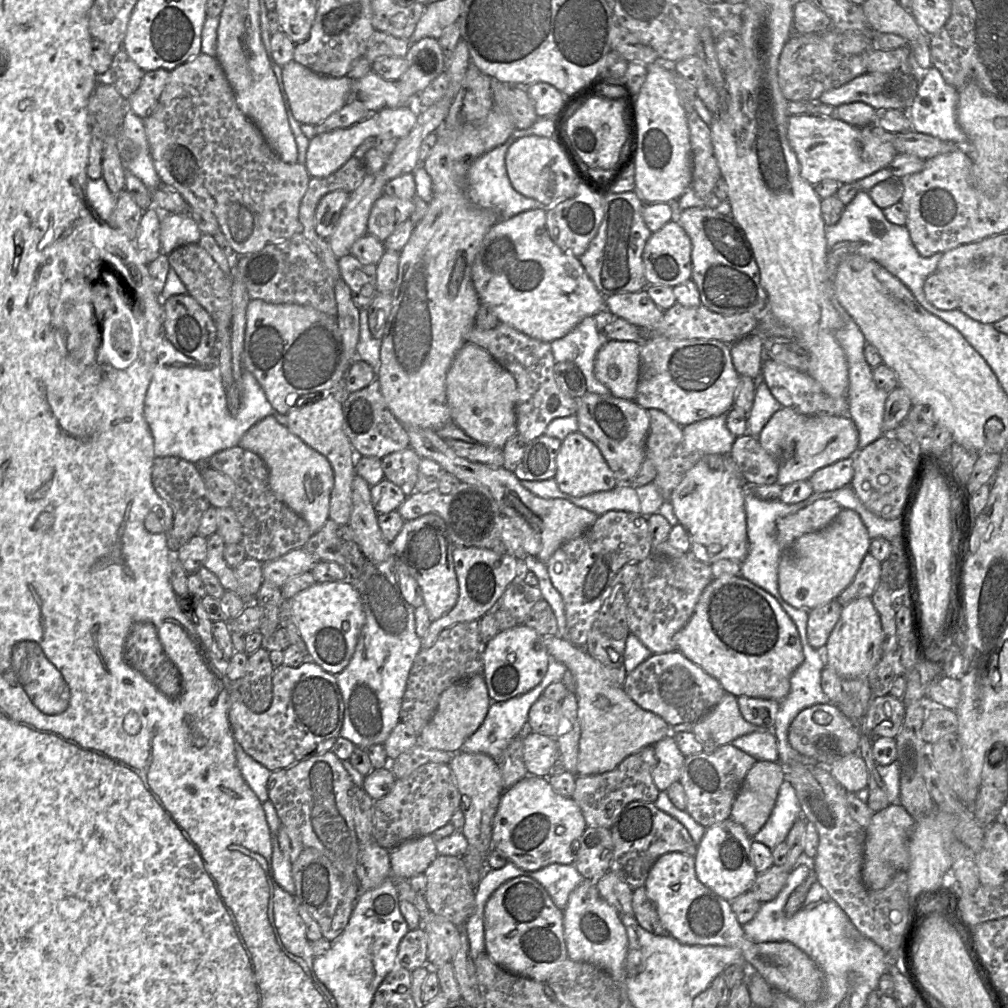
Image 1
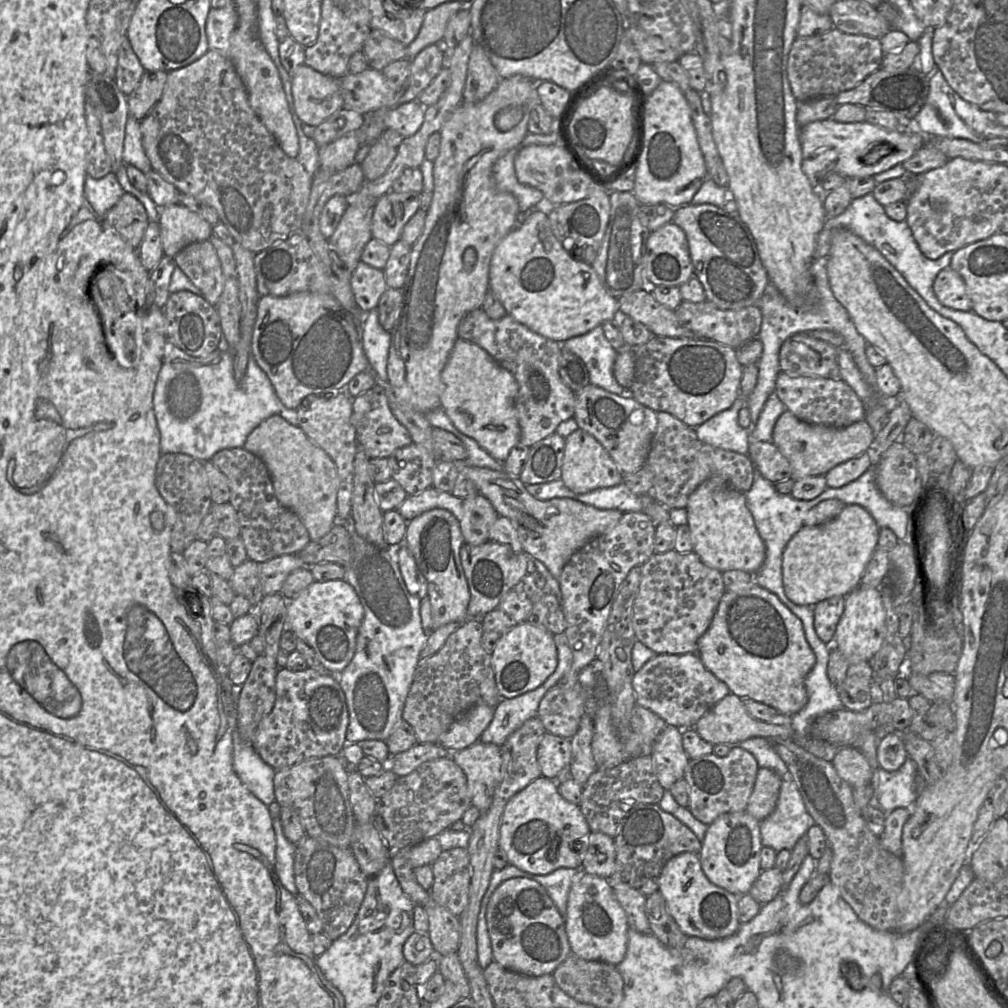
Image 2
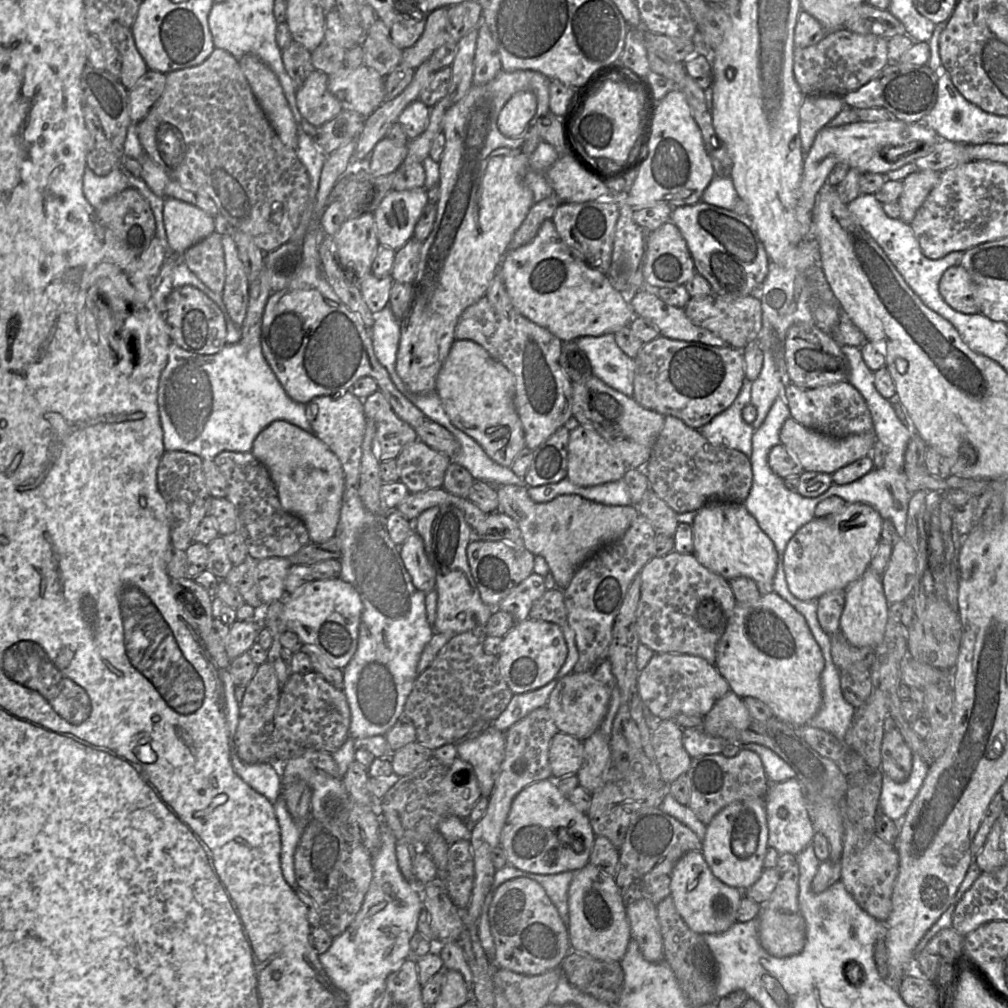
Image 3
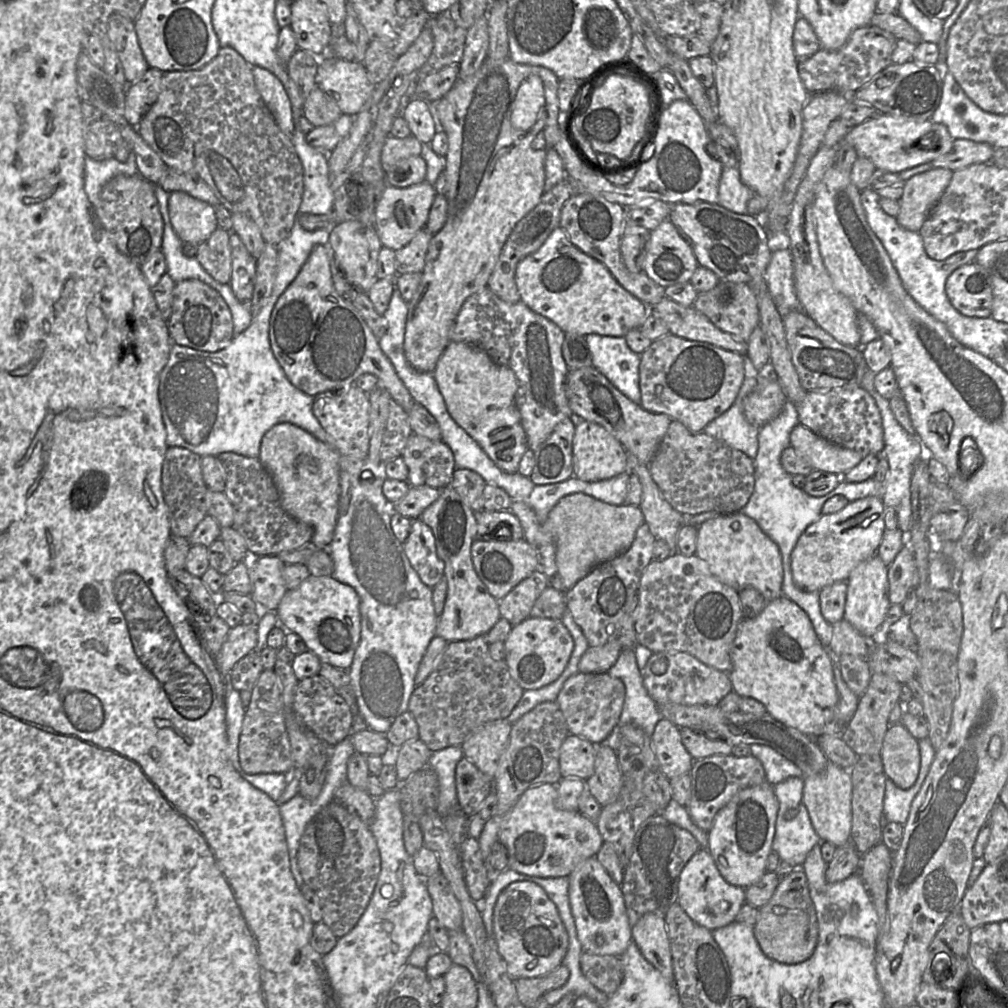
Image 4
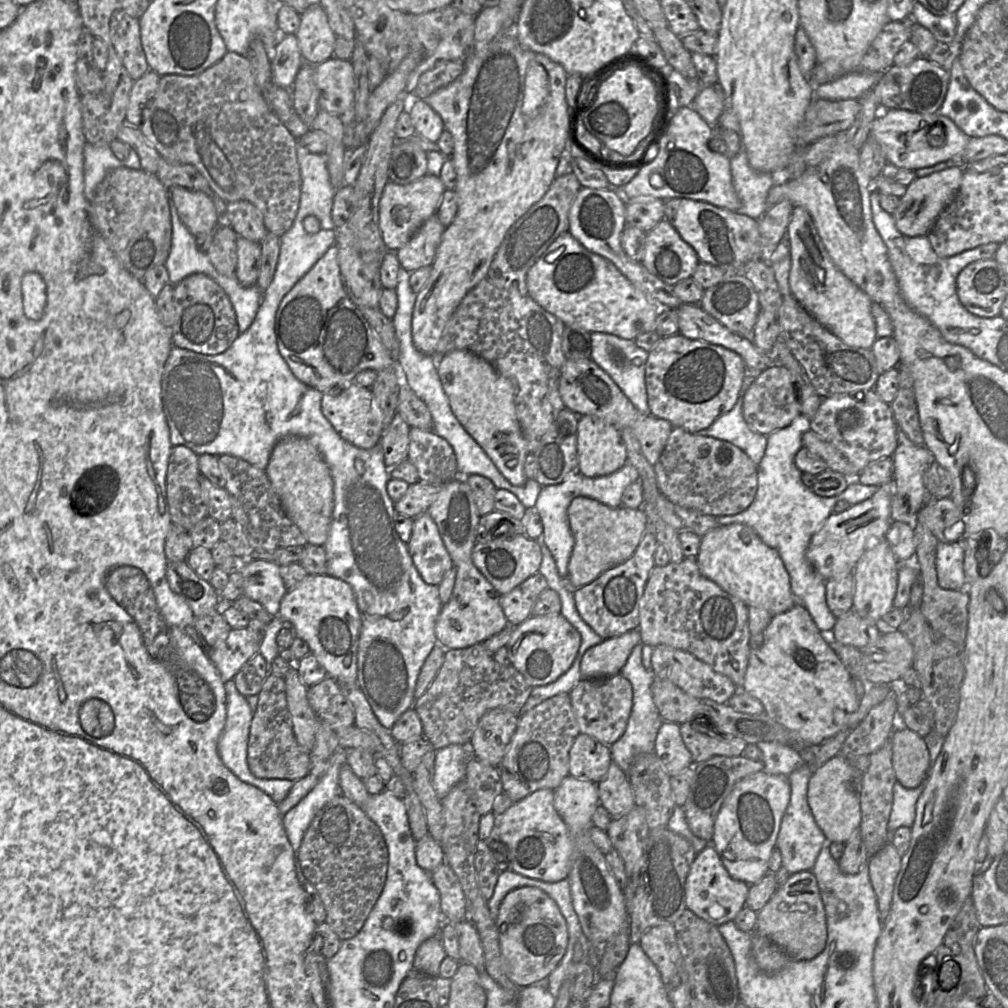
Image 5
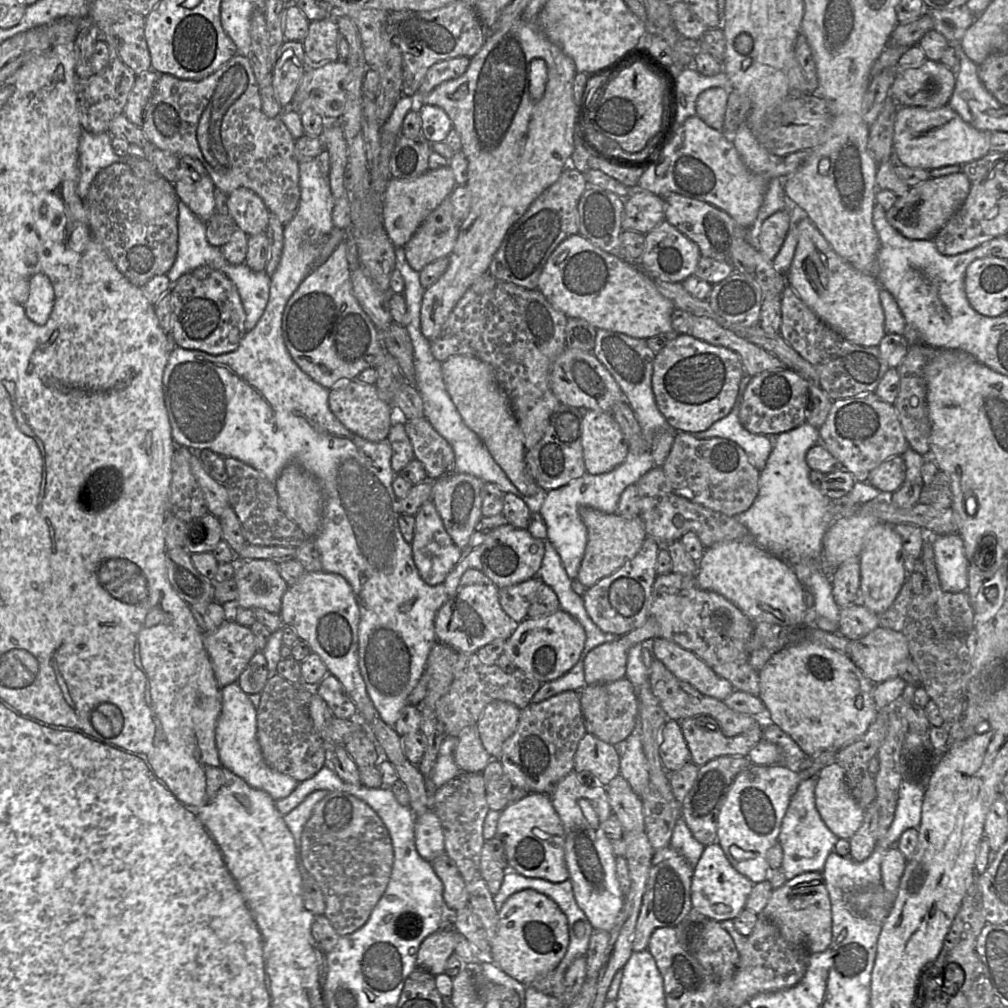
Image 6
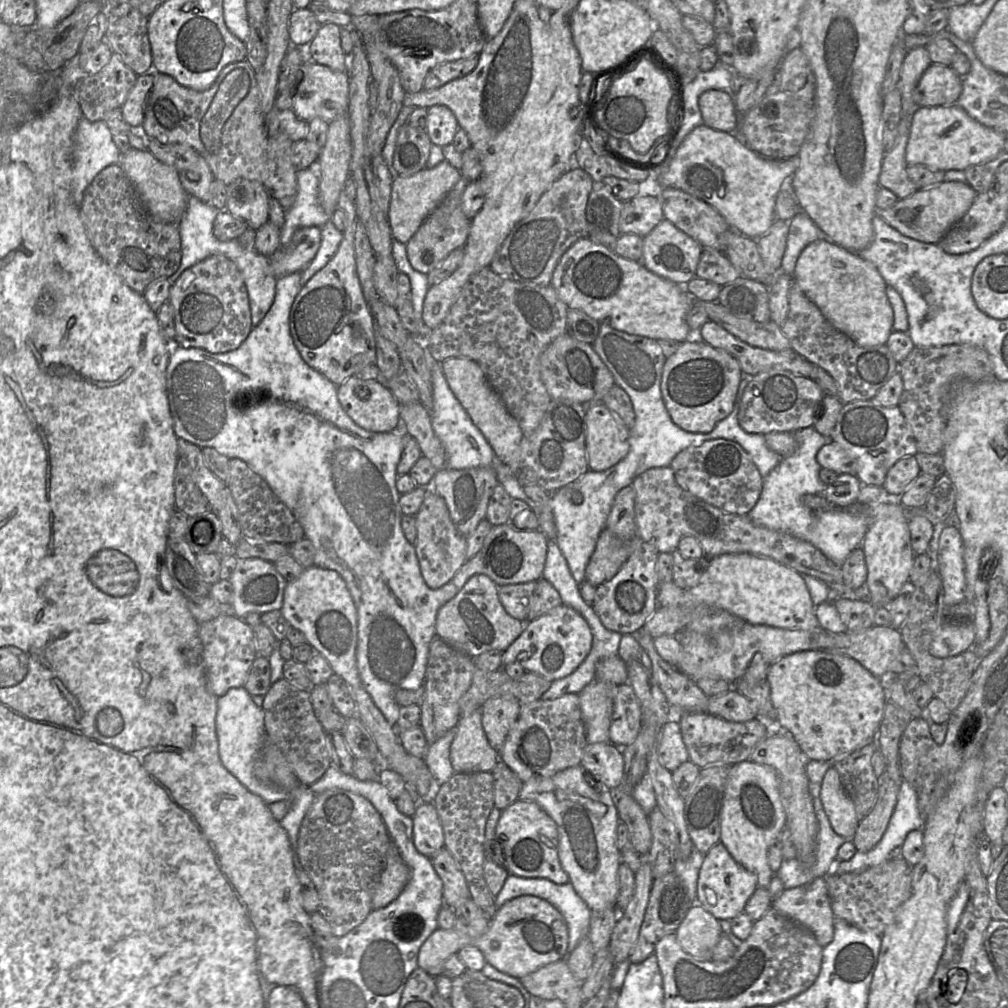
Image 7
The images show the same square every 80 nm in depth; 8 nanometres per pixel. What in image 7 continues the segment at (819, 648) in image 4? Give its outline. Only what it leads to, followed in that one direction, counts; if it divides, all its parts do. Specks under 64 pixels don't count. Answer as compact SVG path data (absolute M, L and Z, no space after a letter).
M807 650L786 655L772 663L766 681L777 713L777 724L798 744L808 760L835 762L876 742L887 701L884 682L853 658L828 650Z

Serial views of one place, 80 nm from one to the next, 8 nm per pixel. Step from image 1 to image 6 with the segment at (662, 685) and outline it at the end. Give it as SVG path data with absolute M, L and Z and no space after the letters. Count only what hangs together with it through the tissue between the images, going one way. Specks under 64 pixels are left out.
M653 639L651 652L674 676L703 695L724 700L735 690L727 679L716 674L697 655L670 640Z

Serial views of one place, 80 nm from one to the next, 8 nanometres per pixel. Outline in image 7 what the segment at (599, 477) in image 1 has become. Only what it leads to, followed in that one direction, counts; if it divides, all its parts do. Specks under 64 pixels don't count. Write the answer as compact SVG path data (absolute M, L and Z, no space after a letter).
M603 403L586 412L585 426L589 470L605 471L628 454L630 430Z

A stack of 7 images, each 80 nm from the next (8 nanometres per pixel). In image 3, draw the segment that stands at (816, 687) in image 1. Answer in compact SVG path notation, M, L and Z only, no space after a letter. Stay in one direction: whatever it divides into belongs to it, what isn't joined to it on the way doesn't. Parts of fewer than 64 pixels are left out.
M822 651L825 666L821 674L822 704L818 713L806 724L834 735L844 742L856 708L843 697L840 685L840 671L834 665L830 653Z

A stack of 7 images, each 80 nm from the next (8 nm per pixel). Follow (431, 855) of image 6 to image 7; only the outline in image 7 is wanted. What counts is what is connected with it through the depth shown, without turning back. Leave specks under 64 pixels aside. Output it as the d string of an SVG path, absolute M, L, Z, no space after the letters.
M419 802L413 815L415 848L432 859L444 847L443 828L432 802Z

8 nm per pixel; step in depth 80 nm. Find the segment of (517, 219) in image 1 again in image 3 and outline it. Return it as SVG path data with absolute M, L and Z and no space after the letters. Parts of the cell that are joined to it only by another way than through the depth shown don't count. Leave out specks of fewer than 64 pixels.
M551 220L541 225L536 237L528 244L507 252L500 268L513 308L534 322L546 328L562 342L576 340L583 336L601 336L629 326L635 318L627 295L617 291L607 275L587 264L575 251L567 246Z

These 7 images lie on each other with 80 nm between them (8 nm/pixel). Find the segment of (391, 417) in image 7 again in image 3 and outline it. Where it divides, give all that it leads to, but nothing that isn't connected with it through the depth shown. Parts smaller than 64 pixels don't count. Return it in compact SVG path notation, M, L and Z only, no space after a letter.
M346 391L336 396L315 397L305 405L306 417L311 424L312 432L329 447L341 463L345 489L357 487L367 421L363 409L363 399L356 397L351 391Z

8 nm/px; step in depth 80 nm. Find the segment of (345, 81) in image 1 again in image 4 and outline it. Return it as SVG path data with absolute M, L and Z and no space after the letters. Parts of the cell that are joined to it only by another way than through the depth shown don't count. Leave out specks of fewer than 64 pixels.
M316 85L304 101L303 116L314 126L333 123L341 116L338 106Z

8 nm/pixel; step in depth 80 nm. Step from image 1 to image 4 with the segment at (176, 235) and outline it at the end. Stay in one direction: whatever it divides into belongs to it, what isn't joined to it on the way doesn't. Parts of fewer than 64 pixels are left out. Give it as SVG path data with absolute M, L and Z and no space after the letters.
M186 192L169 194L168 211L174 232L183 244L201 244L218 228L214 207Z

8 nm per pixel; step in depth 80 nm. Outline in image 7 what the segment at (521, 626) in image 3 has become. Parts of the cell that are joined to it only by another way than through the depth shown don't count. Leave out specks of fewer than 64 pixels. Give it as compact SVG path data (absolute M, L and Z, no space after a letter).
M561 604L526 623L520 636L503 651L501 668L517 663L527 672L534 672L554 681L572 673L585 660L592 642L593 635L585 618L575 609Z

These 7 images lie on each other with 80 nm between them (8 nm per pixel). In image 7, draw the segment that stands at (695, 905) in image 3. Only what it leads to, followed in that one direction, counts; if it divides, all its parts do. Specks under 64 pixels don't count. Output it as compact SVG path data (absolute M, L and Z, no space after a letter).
M719 842L704 855L697 880L695 903L717 920L730 921L744 911L746 902L757 887L756 876L738 864Z

